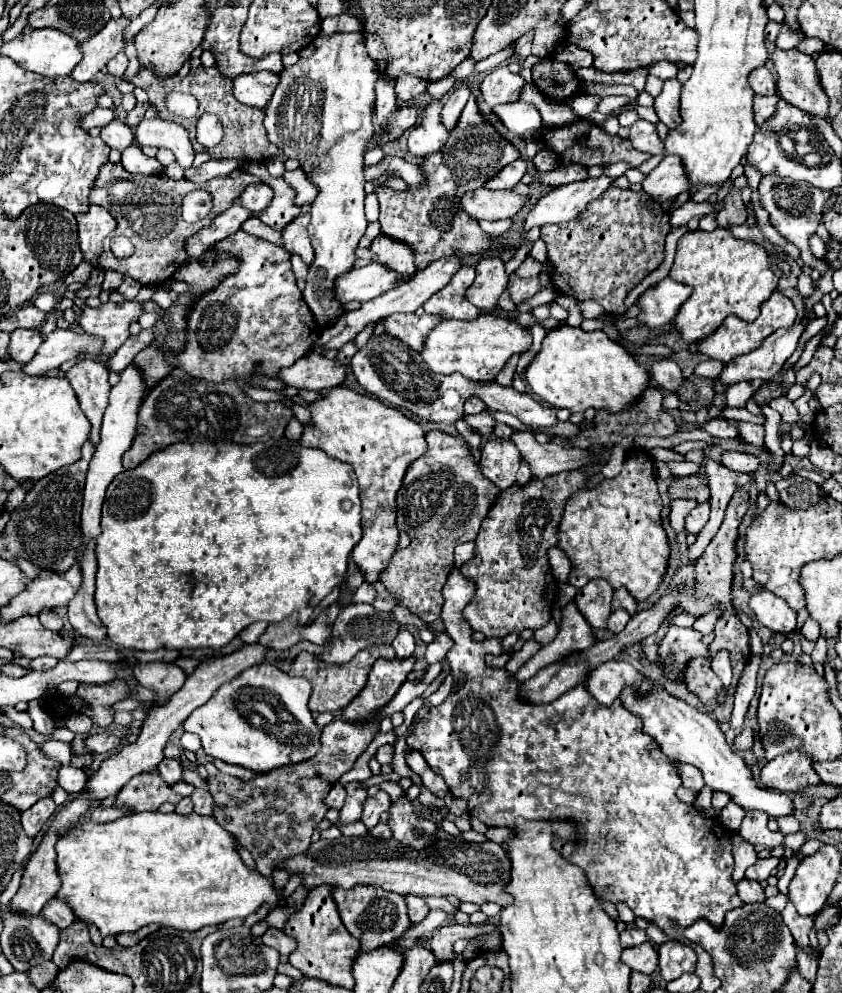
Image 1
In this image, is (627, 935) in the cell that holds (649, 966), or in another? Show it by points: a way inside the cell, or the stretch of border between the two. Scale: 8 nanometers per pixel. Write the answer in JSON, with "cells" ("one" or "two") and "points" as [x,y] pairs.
{"cells":"two","points":[[624,949],[632,948],[633,946],[639,946],[639,944],[648,941]]}

